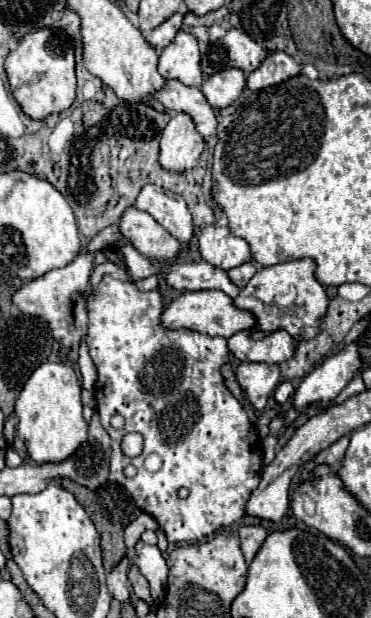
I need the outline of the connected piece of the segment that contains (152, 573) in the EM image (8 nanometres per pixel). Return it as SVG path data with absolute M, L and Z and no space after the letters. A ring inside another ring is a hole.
M141 540L135 546L137 560L135 564L139 566L141 574L149 580L151 584L151 596L155 602L165 598L165 580L167 580L167 564L165 558L157 546L143 544Z

